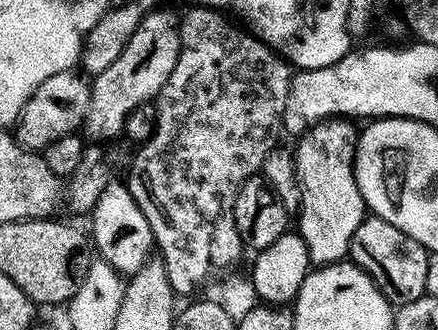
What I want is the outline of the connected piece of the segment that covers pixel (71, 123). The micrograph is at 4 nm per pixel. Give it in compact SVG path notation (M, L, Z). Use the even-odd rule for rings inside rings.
M69 69L65 72L57 72L57 76L49 76L49 80L45 80L45 84L41 84L27 102L21 119L21 127L23 126L21 142L28 150L46 151L48 147L67 135L74 135L78 131L75 129L86 118L88 121L91 114L92 83L82 73L79 73L80 75L75 73L74 69Z

